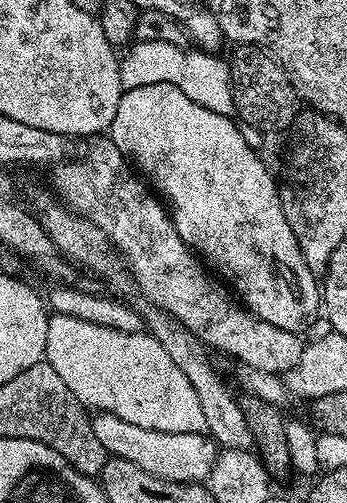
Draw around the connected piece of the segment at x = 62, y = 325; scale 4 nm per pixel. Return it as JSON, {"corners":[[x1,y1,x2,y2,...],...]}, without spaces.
{"corners":[[54,313,47,328,47,344,45,345,44,361,59,372,63,384,71,388,71,392,82,406,92,408,103,414,114,414,127,424,139,424,143,428,151,428,159,432,189,432,199,434,205,430,203,408,199,408,199,396,195,396,195,388,191,388,191,380,179,372,175,360,167,356,167,352,155,340,152,334,142,332,131,334,116,331,100,324,88,323,87,320,76,319]]}

